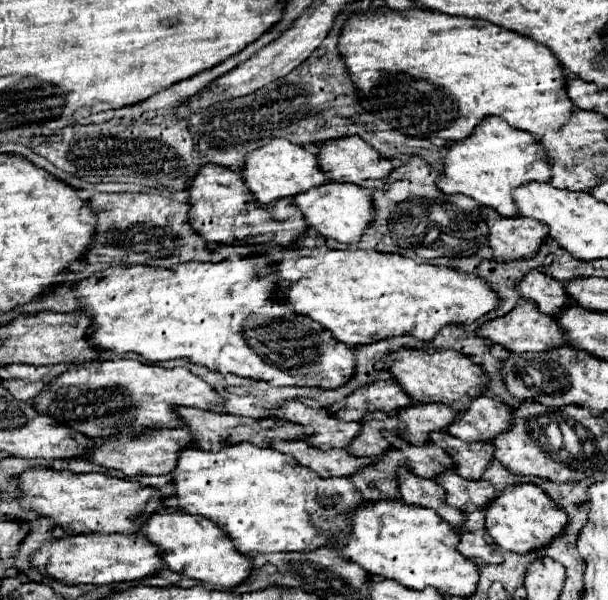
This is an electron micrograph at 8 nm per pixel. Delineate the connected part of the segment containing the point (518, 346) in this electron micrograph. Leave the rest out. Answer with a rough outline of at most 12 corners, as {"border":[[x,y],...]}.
{"border":[[522,299],[478,335],[514,353],[568,345],[556,317]]}

